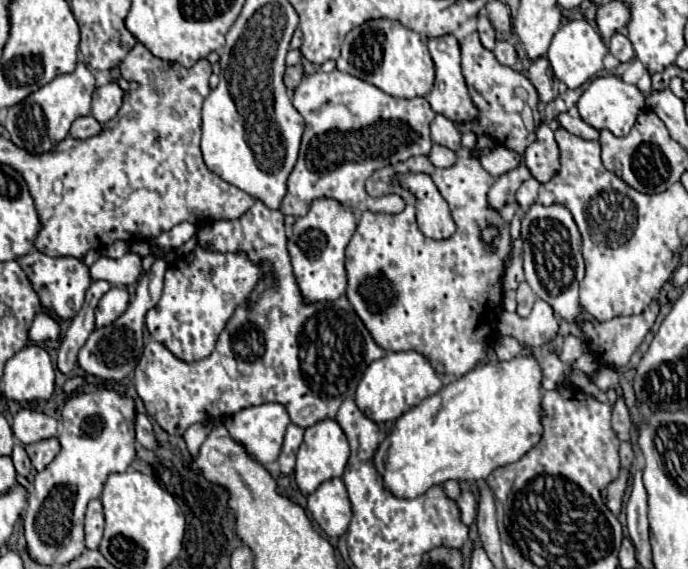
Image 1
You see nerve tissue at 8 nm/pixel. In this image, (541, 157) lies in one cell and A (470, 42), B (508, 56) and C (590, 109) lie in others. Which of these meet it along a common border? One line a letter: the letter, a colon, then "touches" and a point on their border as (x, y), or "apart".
A: touches (531, 143)
B: apart
C: apart

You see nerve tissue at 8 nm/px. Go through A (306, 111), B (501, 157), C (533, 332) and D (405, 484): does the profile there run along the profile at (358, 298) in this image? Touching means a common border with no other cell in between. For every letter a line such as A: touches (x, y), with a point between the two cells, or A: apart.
A: touches (386, 166)
B: touches (486, 170)
C: touches (496, 320)
D: touches (467, 371)

